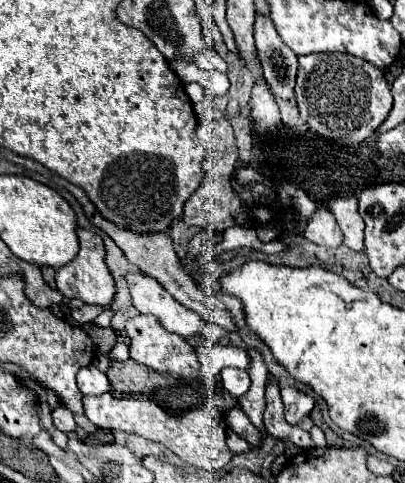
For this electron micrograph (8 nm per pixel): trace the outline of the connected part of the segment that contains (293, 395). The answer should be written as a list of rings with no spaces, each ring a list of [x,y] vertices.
[[[283,387],[281,399],[285,407],[285,421],[291,425],[297,425],[297,421],[301,421],[307,413],[311,413],[315,403],[313,397],[309,397],[307,393],[301,393],[295,387]]]

